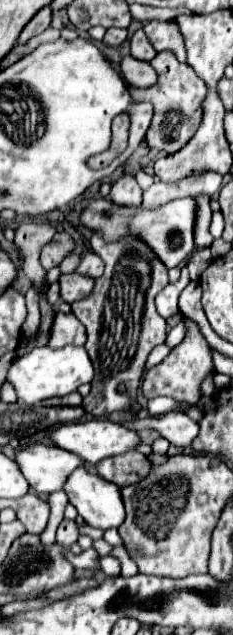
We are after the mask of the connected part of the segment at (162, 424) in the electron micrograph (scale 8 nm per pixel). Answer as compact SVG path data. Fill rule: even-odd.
M169 412L163 418L137 419L125 421L122 424L136 432L145 429L157 430L165 440L169 440L171 446L177 446L177 448L189 446L199 434L197 422L181 412Z

